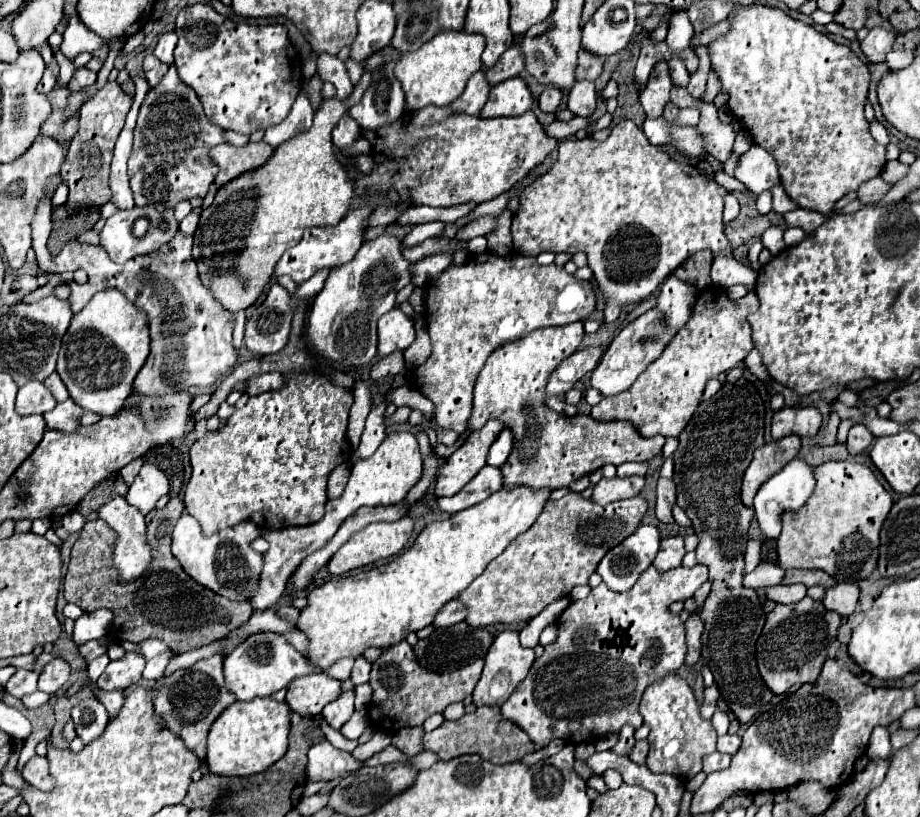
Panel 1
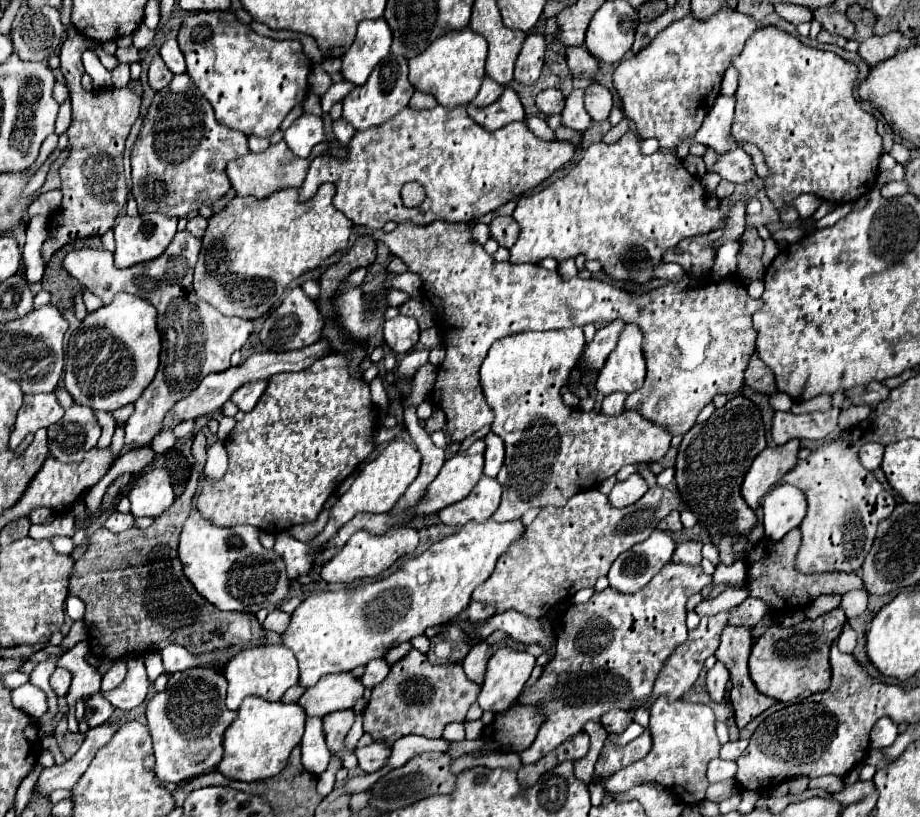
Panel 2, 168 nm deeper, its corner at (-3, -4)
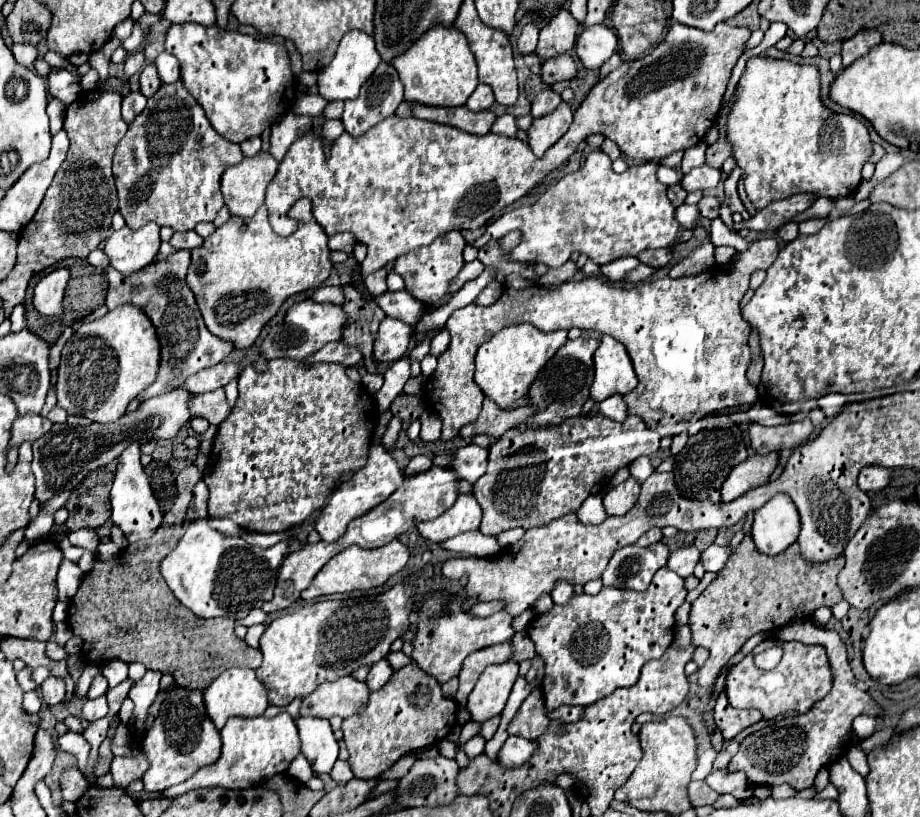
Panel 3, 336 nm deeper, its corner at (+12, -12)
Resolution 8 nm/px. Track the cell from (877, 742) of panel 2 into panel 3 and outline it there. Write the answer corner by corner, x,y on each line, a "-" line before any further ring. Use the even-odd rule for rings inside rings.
860,715
858,719
854,719
854,733
858,735
860,741
868,739
874,731
876,731
876,719
874,719
874,717

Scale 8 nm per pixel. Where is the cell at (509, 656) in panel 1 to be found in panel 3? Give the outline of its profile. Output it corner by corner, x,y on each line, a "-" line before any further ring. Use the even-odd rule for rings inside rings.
514,661
488,665
468,697
466,709
470,711
472,721
482,723
502,713
516,677
518,677
518,663

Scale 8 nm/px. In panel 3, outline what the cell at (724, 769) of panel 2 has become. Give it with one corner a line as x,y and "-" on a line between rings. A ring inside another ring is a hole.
726,769
722,771
712,771
708,777
706,777
706,783
718,791
718,793
730,793
734,795
736,799
744,801
748,797
752,797
752,783
748,783
748,779
744,779
744,773
728,773

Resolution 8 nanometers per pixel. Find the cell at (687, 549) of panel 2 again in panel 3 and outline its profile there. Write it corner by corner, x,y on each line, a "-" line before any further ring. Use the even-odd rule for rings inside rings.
684,547
684,549
676,549
670,553
666,567
672,569
674,573
678,573
680,577
688,577
688,575
692,575
698,559
700,559
700,553
696,547

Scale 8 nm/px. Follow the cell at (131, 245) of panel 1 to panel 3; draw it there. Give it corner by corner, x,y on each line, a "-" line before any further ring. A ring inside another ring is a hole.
146,223
140,229
122,227
120,231
112,231
104,243
104,253
110,259
110,267
120,271
122,275
132,275
150,265
156,259
158,249
160,249
160,227
156,223

